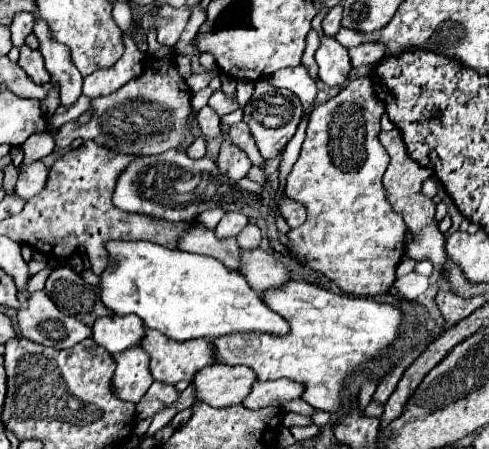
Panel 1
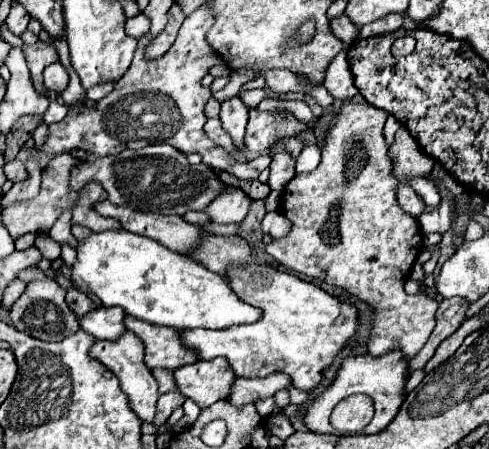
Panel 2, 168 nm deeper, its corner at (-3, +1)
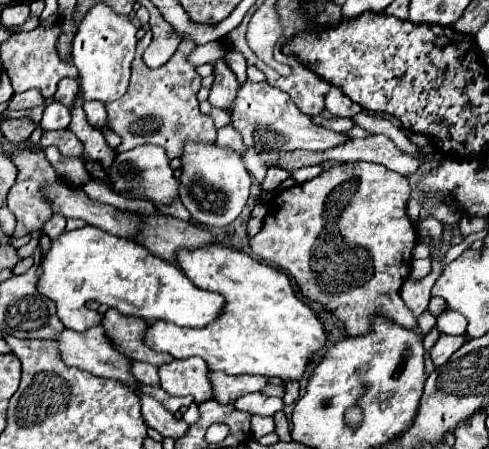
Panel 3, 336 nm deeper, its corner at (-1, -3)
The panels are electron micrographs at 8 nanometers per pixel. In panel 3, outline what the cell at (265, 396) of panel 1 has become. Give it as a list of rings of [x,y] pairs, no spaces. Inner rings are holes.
[[[210,372],[210,382],[214,386],[214,398],[222,404],[232,404],[240,396],[260,392],[268,386],[268,378],[264,376],[228,376],[222,372]]]

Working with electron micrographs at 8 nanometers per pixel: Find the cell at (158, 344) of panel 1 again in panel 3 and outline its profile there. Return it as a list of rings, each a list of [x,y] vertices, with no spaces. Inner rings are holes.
[[[108,310],[104,314],[102,326],[106,328],[108,338],[114,342],[114,348],[132,360],[148,362],[154,366],[162,366],[174,360],[170,354],[160,354],[146,346],[144,338],[150,324],[142,318],[126,318],[124,314],[118,314],[118,310]]]

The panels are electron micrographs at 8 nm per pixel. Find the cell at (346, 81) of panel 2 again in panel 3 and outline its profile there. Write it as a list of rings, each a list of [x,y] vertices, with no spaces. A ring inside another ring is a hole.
[[[332,86],[326,94],[326,110],[336,118],[350,118],[358,114],[362,108],[356,102],[352,102],[338,86]]]

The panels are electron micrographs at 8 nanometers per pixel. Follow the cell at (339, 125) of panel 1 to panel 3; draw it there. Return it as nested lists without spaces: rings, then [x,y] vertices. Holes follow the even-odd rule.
[[[344,162],[326,168],[310,182],[296,184],[280,190],[268,202],[268,214],[262,230],[250,238],[252,252],[286,274],[296,278],[300,292],[310,300],[316,300],[336,314],[350,336],[370,334],[374,316],[384,316],[390,322],[422,334],[414,312],[400,298],[400,288],[410,276],[412,250],[418,244],[414,224],[406,214],[406,202],[410,198],[408,180],[374,162]]]

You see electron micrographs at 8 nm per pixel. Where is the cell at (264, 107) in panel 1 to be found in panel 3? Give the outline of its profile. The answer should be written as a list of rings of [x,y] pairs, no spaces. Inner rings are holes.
[[[268,168],[268,174],[266,174],[264,182],[260,184],[260,188],[266,190],[266,192],[274,192],[274,190],[280,188],[280,184],[282,184],[288,176],[290,176],[290,172],[284,170],[284,168]]]

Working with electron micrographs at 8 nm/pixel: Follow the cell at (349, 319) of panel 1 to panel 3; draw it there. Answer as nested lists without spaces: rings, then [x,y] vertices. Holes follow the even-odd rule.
[[[222,244],[192,252],[182,250],[178,252],[178,264],[198,288],[220,292],[226,298],[226,308],[218,322],[212,322],[202,330],[154,322],[146,332],[146,344],[150,348],[168,352],[176,360],[200,356],[212,370],[232,376],[260,374],[270,378],[278,376],[282,380],[300,380],[310,358],[326,346],[328,334],[324,322],[294,294],[284,272]]]

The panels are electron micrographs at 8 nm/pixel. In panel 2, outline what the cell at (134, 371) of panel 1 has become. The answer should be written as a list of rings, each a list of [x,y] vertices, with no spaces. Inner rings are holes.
[[[124,332],[116,342],[106,342],[106,340],[94,340],[92,348],[90,348],[90,356],[98,362],[102,362],[118,380],[120,380],[120,388],[122,392],[130,398],[130,406],[132,410],[144,420],[144,422],[152,422],[156,416],[156,402],[158,402],[158,384],[150,372],[150,368],[144,364],[144,344],[140,342],[140,338],[136,338],[136,334],[132,332]]]

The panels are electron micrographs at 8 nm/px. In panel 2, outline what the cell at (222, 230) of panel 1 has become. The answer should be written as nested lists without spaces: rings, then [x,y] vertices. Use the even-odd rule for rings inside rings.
[[[228,186],[228,190],[220,194],[220,198],[214,198],[204,208],[204,212],[210,216],[210,222],[232,224],[232,222],[242,222],[244,216],[248,214],[248,208],[250,208],[250,198],[242,190]]]

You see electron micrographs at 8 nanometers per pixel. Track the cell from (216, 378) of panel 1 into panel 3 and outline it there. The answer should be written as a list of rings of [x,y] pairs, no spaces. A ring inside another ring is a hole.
[[[202,358],[172,360],[160,366],[160,386],[170,396],[192,396],[196,404],[212,398],[210,368]]]

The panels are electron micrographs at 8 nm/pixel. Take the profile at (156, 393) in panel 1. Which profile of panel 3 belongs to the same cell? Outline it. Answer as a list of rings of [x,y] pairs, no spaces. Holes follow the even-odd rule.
[[[132,362],[132,374],[136,376],[138,382],[148,384],[148,386],[160,386],[160,376],[158,376],[158,366],[154,364],[144,364],[144,362]]]

